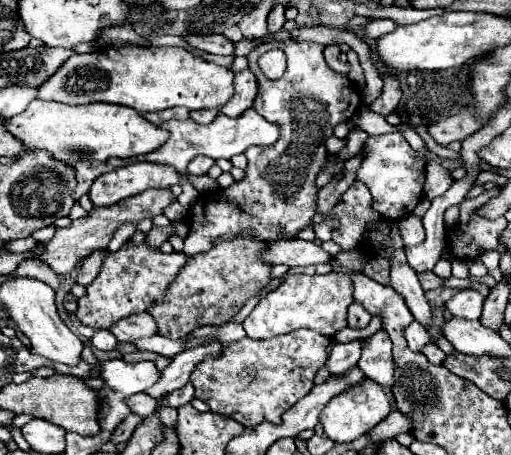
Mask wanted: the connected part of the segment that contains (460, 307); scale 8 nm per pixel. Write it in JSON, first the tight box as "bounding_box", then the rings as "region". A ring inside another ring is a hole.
{"bounding_box":[445,289,483,321],"region":[[[465,289],[457,291],[445,305],[445,311],[449,311],[453,317],[467,319],[467,321],[477,321],[481,317],[481,307],[483,307],[483,297],[477,291]]]}

